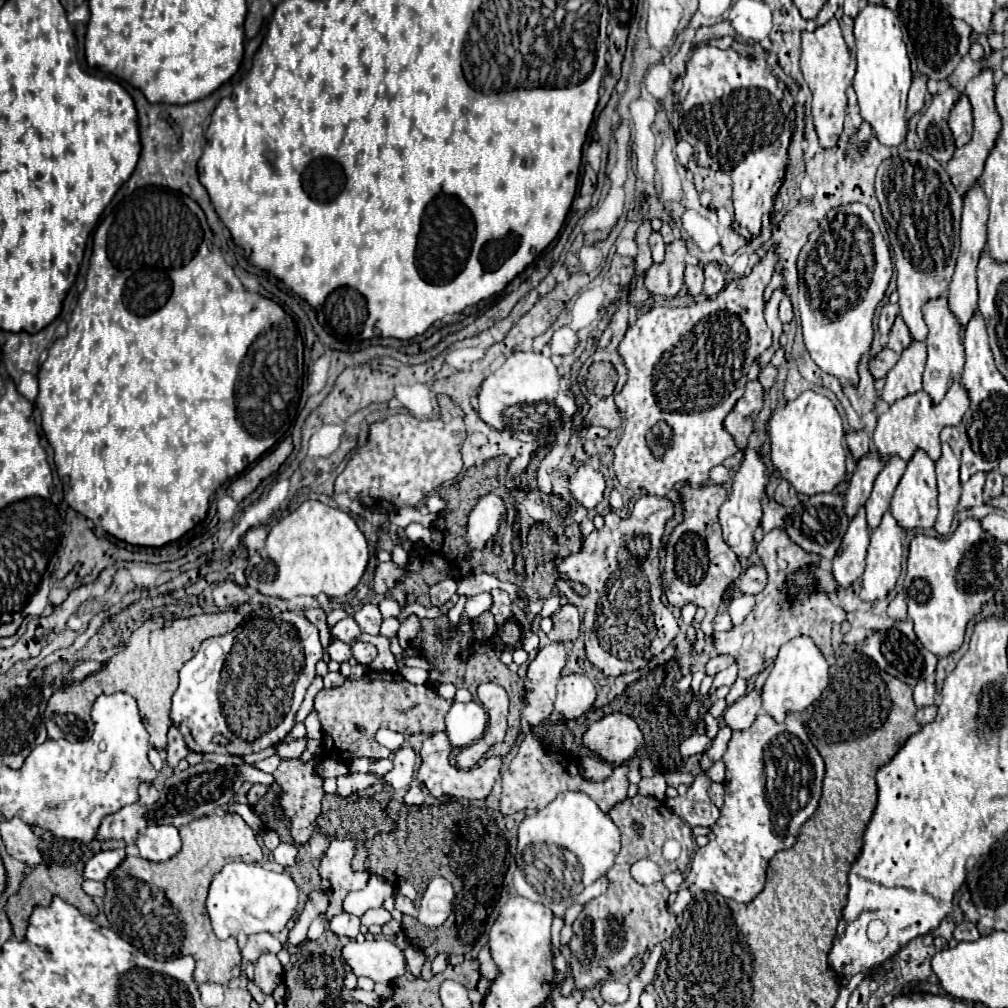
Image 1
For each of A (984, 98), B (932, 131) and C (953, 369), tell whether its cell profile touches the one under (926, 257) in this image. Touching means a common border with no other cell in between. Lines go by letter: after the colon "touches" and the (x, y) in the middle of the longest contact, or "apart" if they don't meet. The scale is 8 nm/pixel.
A: touches (951, 182)
B: touches (933, 157)
C: touches (923, 314)

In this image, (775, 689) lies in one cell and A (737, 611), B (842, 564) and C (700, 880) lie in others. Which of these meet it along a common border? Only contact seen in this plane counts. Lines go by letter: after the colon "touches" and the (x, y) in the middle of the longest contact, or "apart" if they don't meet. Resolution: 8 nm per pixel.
A: apart
B: apart
C: touches (775, 720)

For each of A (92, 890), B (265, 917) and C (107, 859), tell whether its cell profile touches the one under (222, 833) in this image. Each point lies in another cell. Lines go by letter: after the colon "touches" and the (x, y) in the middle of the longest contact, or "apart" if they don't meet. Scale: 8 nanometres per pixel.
A: touches (105, 889)
B: touches (207, 896)
C: touches (116, 867)

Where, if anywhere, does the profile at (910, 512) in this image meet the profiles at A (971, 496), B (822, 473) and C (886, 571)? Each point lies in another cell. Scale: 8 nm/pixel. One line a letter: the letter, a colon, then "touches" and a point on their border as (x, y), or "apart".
A: apart
B: apart
C: touches (896, 521)

